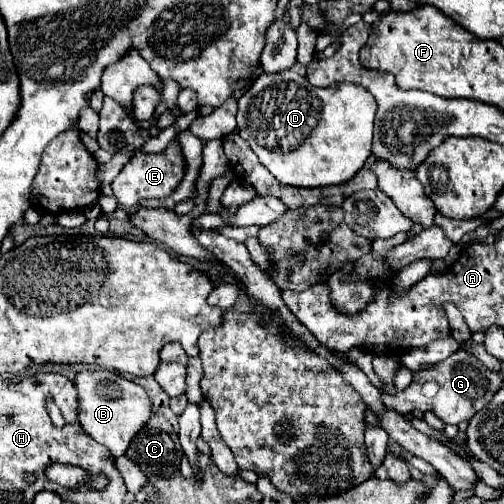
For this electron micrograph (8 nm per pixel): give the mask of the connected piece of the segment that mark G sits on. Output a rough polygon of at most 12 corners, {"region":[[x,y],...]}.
{"region":[[459,348],[415,372],[387,410],[431,410],[445,424],[471,420],[501,388]]}

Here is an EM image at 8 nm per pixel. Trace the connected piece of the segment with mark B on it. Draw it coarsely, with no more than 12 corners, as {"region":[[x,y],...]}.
{"region":[[111,370],[73,380],[85,434],[125,454],[145,426],[145,390]]}

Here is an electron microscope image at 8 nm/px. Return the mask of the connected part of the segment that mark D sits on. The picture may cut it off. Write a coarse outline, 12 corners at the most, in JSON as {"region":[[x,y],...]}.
{"region":[[263,72],[237,132],[281,184],[351,180],[375,98]]}

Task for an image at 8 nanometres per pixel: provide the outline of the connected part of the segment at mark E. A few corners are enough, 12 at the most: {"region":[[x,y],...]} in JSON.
{"region":[[181,146],[139,152],[111,186],[119,204],[165,198],[183,180]]}

